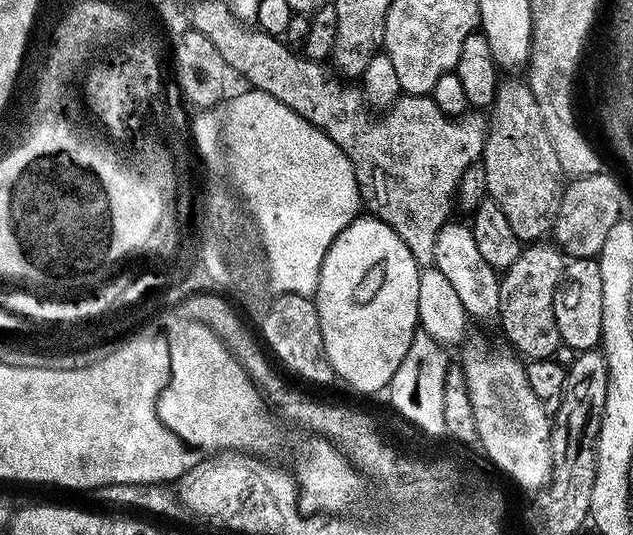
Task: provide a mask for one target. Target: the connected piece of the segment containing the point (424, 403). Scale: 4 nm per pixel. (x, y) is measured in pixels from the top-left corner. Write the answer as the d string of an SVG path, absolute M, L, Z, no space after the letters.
M417 330L410 350L406 350L406 358L402 358L402 366L398 366L386 389L386 397L396 407L397 414L405 416L414 427L421 428L424 432L440 434L446 426L446 417L442 414L442 390L450 360L444 352L447 352L445 345L423 330Z

